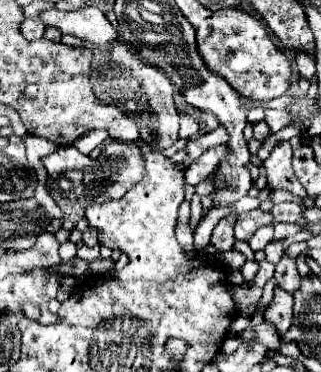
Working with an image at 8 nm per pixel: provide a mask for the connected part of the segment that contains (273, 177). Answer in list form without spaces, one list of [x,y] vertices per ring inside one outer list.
[[[281,141],[271,155],[263,161],[267,171],[267,187],[269,189],[285,189],[295,197],[305,197],[305,189],[293,173],[291,167],[291,143]]]

